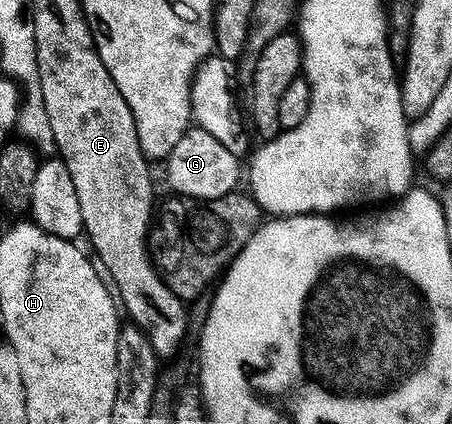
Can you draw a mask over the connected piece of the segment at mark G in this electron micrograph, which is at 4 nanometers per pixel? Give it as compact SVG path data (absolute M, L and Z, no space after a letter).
M192 127L181 139L177 148L166 160L167 179L174 194L182 198L197 199L203 202L219 200L221 197L234 194L240 187L241 165L240 158L229 153L215 137L205 130Z

